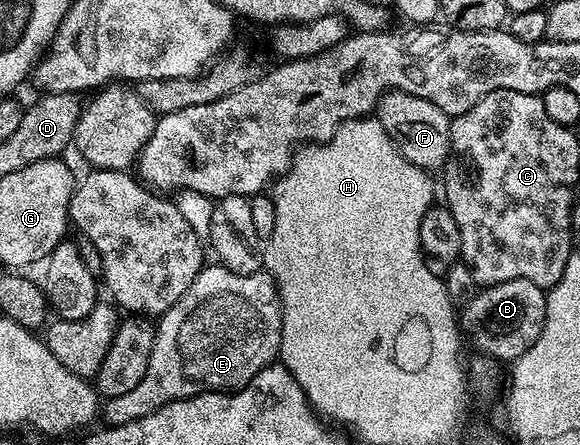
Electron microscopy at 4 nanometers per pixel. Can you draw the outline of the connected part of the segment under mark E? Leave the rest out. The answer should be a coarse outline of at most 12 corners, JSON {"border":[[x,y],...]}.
{"border":[[205,265],[159,315],[138,388],[108,426],[238,391],[277,361],[264,272]]}

